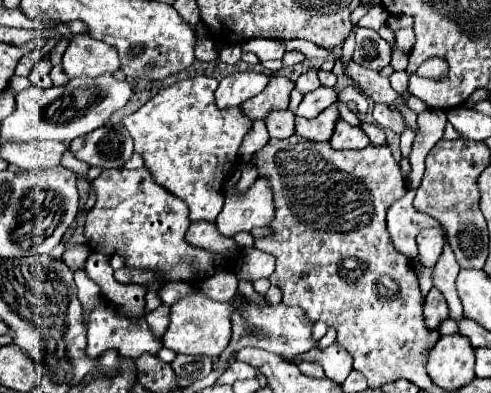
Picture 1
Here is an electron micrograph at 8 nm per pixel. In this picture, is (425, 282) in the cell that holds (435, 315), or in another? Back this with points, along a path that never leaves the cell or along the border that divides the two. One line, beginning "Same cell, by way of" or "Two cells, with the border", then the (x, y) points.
Two cells, with the border (425, 299), (426, 295), (428, 295), (428, 293), (430, 292), (430, 289), (432, 289), (432, 287), (434, 286)

